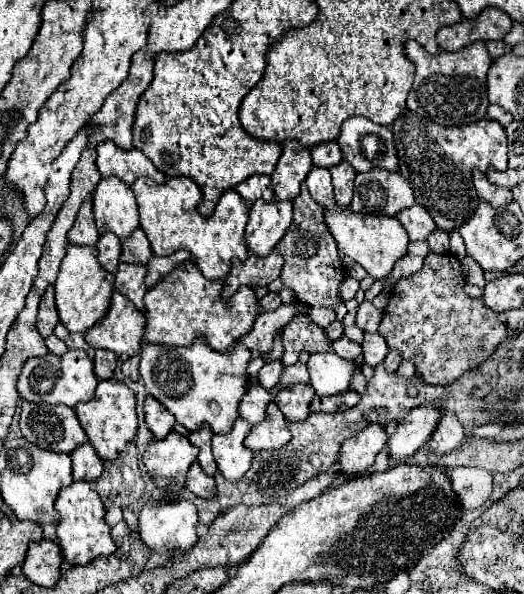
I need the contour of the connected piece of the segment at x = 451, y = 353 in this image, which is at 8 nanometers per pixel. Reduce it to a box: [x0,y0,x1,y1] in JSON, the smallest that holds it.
[381,253,507,385]

